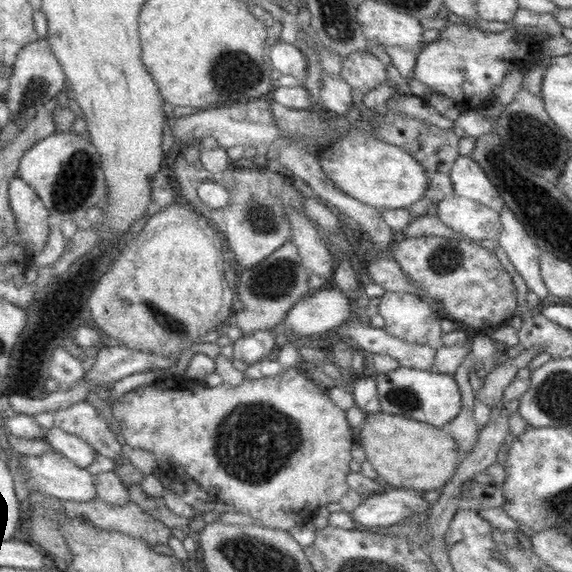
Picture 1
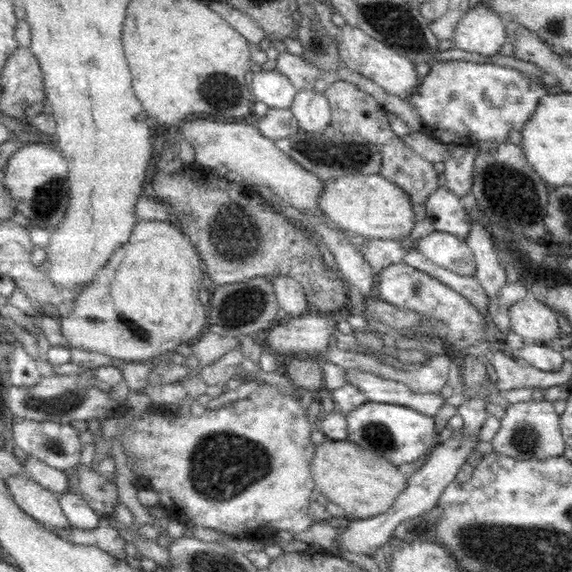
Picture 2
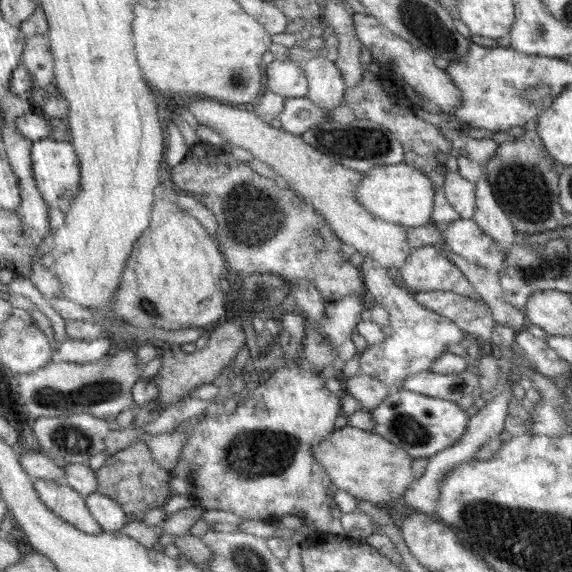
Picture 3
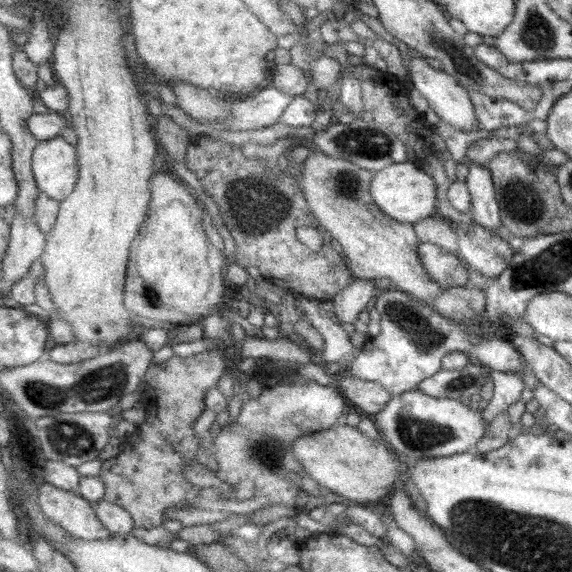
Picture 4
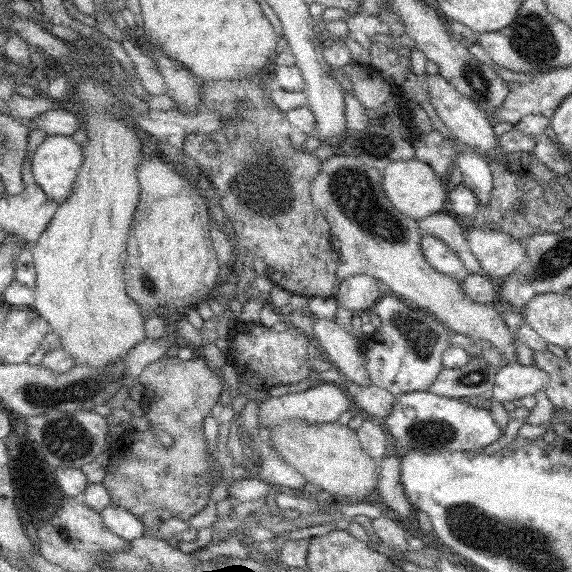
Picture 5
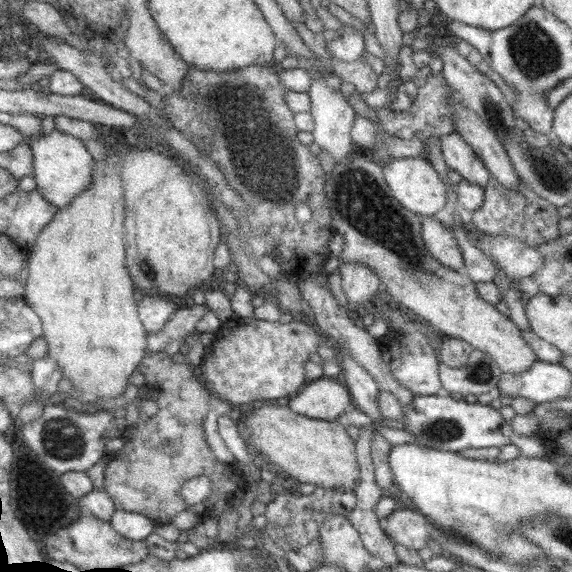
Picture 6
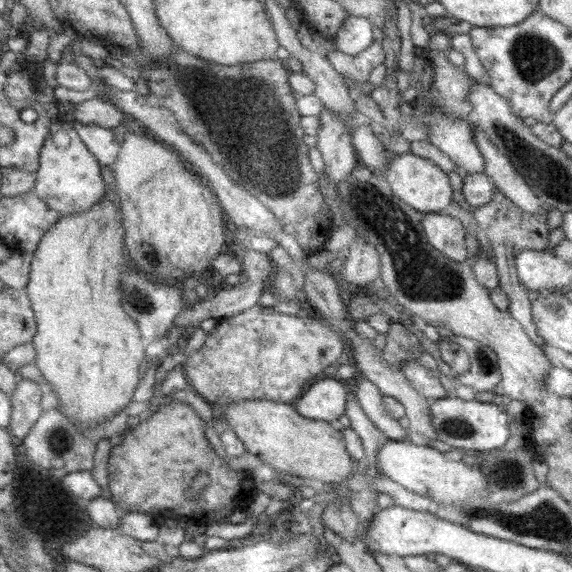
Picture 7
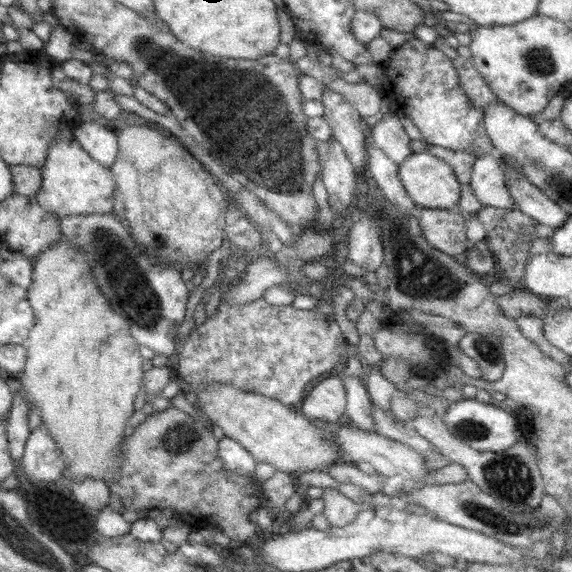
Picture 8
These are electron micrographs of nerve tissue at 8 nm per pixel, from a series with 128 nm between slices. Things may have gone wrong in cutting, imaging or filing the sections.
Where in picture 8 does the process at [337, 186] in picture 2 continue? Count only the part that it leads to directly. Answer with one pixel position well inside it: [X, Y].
[428, 179]

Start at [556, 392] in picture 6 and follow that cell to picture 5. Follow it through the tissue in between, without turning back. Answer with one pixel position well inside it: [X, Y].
[513, 382]

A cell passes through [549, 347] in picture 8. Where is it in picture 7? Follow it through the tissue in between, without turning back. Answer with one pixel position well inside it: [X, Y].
[511, 229]

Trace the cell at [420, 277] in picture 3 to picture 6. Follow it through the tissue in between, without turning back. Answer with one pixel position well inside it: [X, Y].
[439, 237]

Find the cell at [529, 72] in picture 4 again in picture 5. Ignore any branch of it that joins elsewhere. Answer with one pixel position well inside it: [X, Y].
[532, 94]

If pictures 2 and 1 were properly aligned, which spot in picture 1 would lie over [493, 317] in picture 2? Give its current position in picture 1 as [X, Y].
[523, 281]

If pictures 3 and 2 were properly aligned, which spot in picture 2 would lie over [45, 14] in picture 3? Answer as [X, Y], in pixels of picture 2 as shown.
[33, 20]

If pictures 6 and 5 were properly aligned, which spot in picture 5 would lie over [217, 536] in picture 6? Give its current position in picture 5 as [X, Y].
[217, 536]

